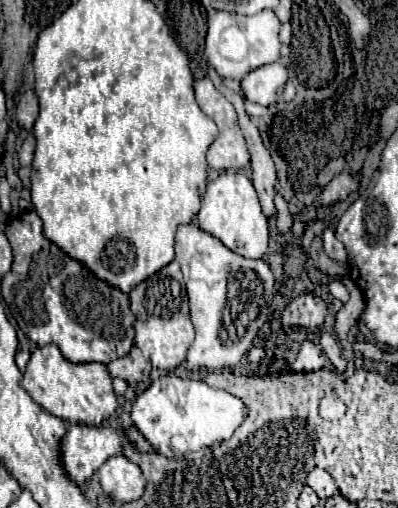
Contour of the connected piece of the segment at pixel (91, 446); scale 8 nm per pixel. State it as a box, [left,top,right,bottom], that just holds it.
[59,426,153,484]

